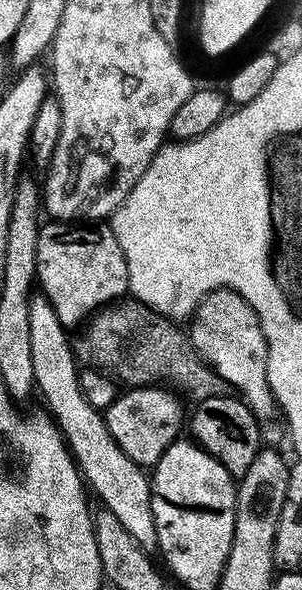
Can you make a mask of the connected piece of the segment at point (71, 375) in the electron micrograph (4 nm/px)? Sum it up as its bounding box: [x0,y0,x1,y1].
[29,292,157,548]

